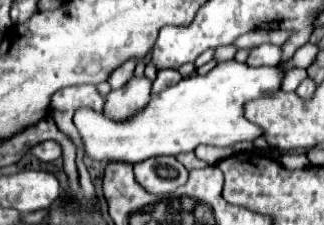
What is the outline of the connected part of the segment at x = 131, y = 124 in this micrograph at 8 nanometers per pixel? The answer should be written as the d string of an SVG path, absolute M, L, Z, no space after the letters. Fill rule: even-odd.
M227 60L227 62L219 62L205 76L191 74L189 78L183 78L181 82L161 90L159 94L151 94L149 104L125 120L113 120L105 112L97 112L93 108L79 108L73 116L73 122L79 130L81 140L83 140L85 154L97 162L117 160L117 162L137 164L137 162L143 162L143 160L153 158L153 156L177 156L181 152L193 152L199 144L233 146L233 144L245 142L245 140L253 142L255 138L261 136L261 128L257 128L255 124L249 124L249 120L245 120L243 104L247 100L261 96L261 94L269 94L269 92L279 90L281 78L283 78L283 72L279 70L279 66L253 68L253 66L247 66L247 64L237 62L237 60Z

